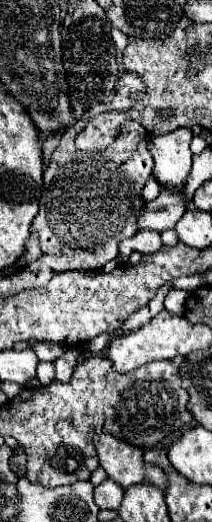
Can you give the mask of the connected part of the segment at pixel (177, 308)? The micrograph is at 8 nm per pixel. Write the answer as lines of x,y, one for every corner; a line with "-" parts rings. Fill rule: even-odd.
180,289
170,291
170,293
166,295
166,305
164,305
164,309
166,309
168,313
172,313
172,315
182,315
182,313
184,313
182,303
186,301
186,297
188,297
186,291
180,291

